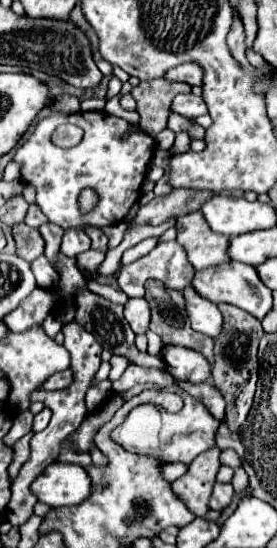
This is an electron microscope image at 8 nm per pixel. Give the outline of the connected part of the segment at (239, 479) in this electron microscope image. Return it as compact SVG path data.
M242 467L235 469L231 484L234 488L234 496L231 504L222 511L221 517L216 521L219 527L222 527L224 520L226 520L226 518L236 510L238 504L246 498L246 488L249 485L249 480L247 473Z

